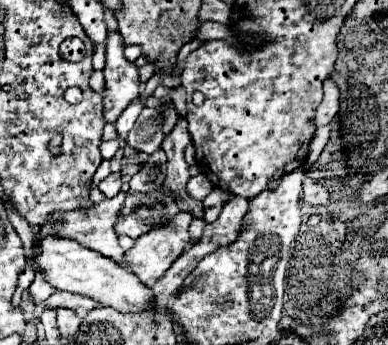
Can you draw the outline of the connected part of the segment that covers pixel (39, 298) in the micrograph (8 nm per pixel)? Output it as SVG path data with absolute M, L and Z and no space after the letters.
M36 274L36 278L34 278L32 286L28 288L28 292L30 292L30 298L38 304L38 302L44 302L50 294L54 294L54 286L50 286L46 278Z

